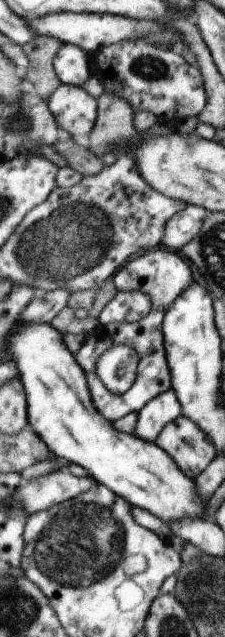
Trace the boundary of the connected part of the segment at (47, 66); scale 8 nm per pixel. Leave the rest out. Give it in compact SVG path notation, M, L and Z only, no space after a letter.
M35 36L22 47L28 56L29 68L25 71L25 79L33 85L37 96L47 100L49 95L60 85L52 67L54 54L63 43L48 36Z

